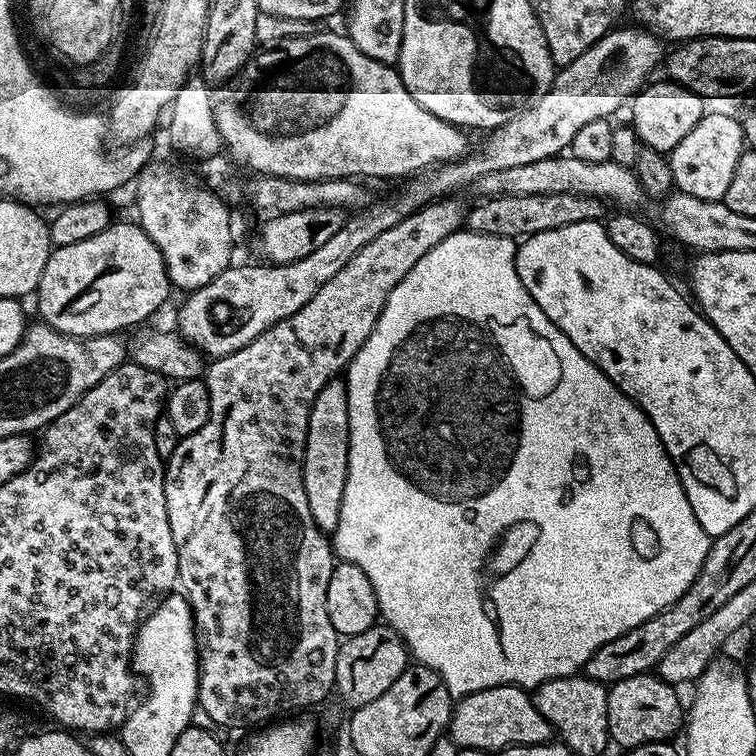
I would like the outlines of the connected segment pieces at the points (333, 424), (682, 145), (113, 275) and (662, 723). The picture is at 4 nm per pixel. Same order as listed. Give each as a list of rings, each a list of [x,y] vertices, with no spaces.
[[[337,378],[322,386],[312,403],[310,422],[306,422],[306,446],[302,458],[302,486],[306,486],[306,503],[310,505],[310,515],[325,534],[335,533],[338,518],[342,514],[342,494],[346,490],[346,478],[350,466],[350,414],[348,413],[348,386]]]
[[[705,111],[698,126],[694,126],[667,157],[675,191],[703,200],[723,201],[730,178],[734,178],[734,166],[738,166],[738,158],[745,151],[744,131],[739,119],[724,112]]]
[[[113,222],[108,225],[106,230],[102,230],[98,234],[94,234],[94,238],[82,238],[82,242],[74,242],[74,246],[62,246],[61,248],[53,248],[52,253],[48,255],[48,261],[46,262],[46,266],[42,270],[42,278],[38,282],[38,286],[36,287],[36,291],[34,293],[34,301],[36,300],[36,304],[40,307],[40,316],[39,319],[43,321],[45,324],[49,324],[54,330],[58,330],[63,334],[63,336],[74,336],[77,338],[83,338],[85,336],[110,336],[113,334],[123,333],[123,328],[132,328],[135,329],[137,326],[135,324],[140,324],[143,320],[148,320],[152,315],[155,314],[156,311],[159,310],[160,307],[163,306],[164,303],[168,300],[168,292],[170,293],[170,285],[168,282],[168,271],[166,270],[166,266],[164,265],[164,259],[162,258],[162,254],[158,250],[158,246],[154,246],[154,242],[150,239],[148,235],[142,229],[140,229],[139,223],[132,222],[132,224],[119,224],[119,222]]]
[[[655,674],[631,676],[608,688],[608,735],[613,745],[621,744],[624,750],[653,744],[659,740],[668,742],[676,731],[681,731],[686,720],[685,705],[680,705],[680,696],[673,685],[667,684]]]

